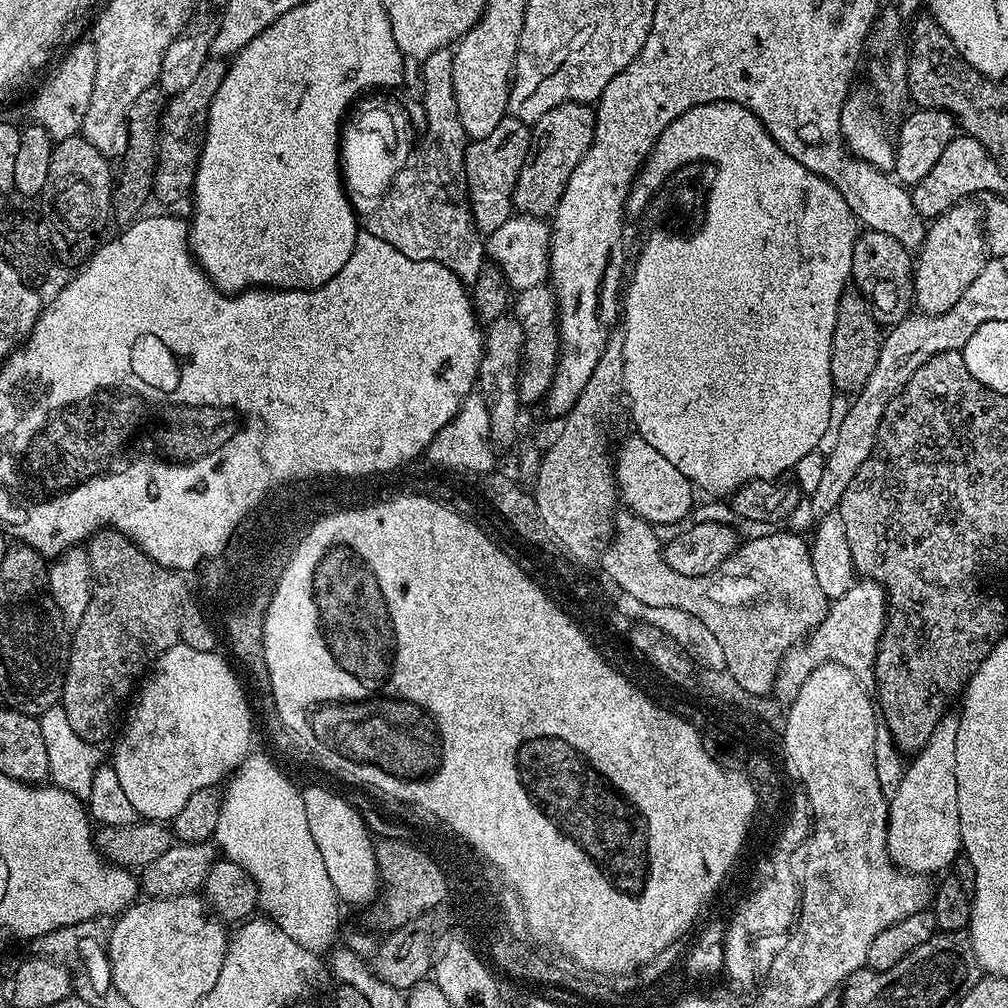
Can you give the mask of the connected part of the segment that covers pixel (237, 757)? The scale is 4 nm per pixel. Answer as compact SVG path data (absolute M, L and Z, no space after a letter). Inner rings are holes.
M174 646L170 650L166 650L162 655L156 657L150 668L150 675L143 681L144 689L140 692L140 701L136 704L136 709L132 712L132 717L128 720L128 725L119 733L118 739L115 741L116 749L112 752L110 763L112 769L118 774L118 783L121 784L123 792L130 797L130 803L134 805L137 817L144 820L155 820L157 822L175 821L176 815L182 810L182 806L186 806L186 802L192 795L198 794L198 790L210 788L219 785L220 779L231 777L246 756L248 756L252 747L252 720L254 722L254 713L250 707L249 697L246 695L245 685L242 683L241 677L232 673L232 668L226 661L216 652L203 652L202 650L194 650L190 646Z

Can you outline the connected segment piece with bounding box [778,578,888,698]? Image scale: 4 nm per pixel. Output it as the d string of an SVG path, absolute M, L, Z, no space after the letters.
M857 579L842 598L831 601L826 618L817 628L808 633L806 639L789 649L780 663L778 673L778 692L785 698L798 694L802 682L810 678L810 674L823 664L846 666L861 682L873 679L876 667L876 652L884 633L888 609L888 597L883 585L877 580Z

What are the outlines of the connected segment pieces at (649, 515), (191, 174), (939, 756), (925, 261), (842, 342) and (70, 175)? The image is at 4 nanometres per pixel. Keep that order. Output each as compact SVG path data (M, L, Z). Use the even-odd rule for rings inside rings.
M631 435L625 438L624 448L618 448L614 456L616 491L623 507L653 526L676 524L686 519L692 508L692 481L684 477L674 462L666 462L666 458L646 442L646 438Z
M209 58L206 66L195 76L190 86L178 94L167 97L164 113L160 119L160 155L156 162L156 176L153 178L155 199L164 204L176 204L189 199L196 184L196 167L200 161L200 146L210 114L210 102L226 78L229 61L224 58Z
M946 714L934 726L927 742L907 761L902 782L888 802L888 853L896 867L917 874L943 873L947 864L952 864L962 852L960 842L960 819L958 818L958 778L954 774L954 746L958 746L959 715Z
M961 202L935 217L927 225L918 255L914 260L915 307L931 316L942 314L950 310L950 306L954 306L954 302L966 294L966 286L970 286L970 282L982 274L986 241L981 209L975 203Z
M845 290L838 302L830 354L830 374L837 393L855 394L866 386L866 382L870 382L870 373L878 362L881 343L882 325L872 315L868 300L858 290Z
M83 134L57 140L54 145L50 170L42 193L42 223L55 259L79 265L96 251L101 239L100 231L108 222L110 224L114 168L109 157L94 150L94 146L90 146L90 142Z

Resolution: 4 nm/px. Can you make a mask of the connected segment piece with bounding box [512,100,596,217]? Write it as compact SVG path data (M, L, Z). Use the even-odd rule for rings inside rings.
M573 100L554 106L554 110L546 110L546 114L531 125L530 150L522 162L522 170L518 170L518 182L512 195L512 207L517 213L543 217L555 212L556 204L566 190L566 182L570 182L570 174L574 174L574 166L582 162L586 150L592 145L595 125L593 105Z

